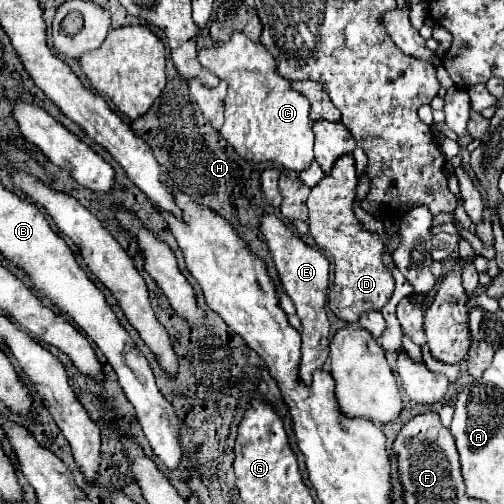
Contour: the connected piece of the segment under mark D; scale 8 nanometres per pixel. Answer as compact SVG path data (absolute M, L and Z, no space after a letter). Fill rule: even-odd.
M342 155L332 173L312 187L308 197L308 225L316 245L334 257L334 285L328 295L328 307L346 323L356 323L364 311L380 311L394 293L394 277L382 263L384 243L378 233L370 233L354 215L352 197L356 189L354 157Z

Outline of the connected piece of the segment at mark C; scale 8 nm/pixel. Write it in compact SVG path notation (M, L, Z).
M232 33L230 41L214 43L198 53L202 67L228 81L228 95L224 101L224 125L220 135L236 149L240 157L252 163L274 161L288 171L304 171L312 159L314 133L310 121L310 103L298 91L292 91L290 81L280 77L276 61L268 55L262 43L250 41L244 33Z

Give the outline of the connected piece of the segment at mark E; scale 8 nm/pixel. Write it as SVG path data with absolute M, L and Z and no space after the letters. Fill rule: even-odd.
M264 215L260 219L260 231L266 237L266 243L270 247L274 265L280 273L284 291L290 295L290 299L296 305L298 317L302 321L302 363L300 363L300 377L304 383L312 381L312 373L320 369L328 357L328 317L326 317L326 291L328 291L328 273L330 263L322 251L314 251L308 247L280 217L276 215Z

